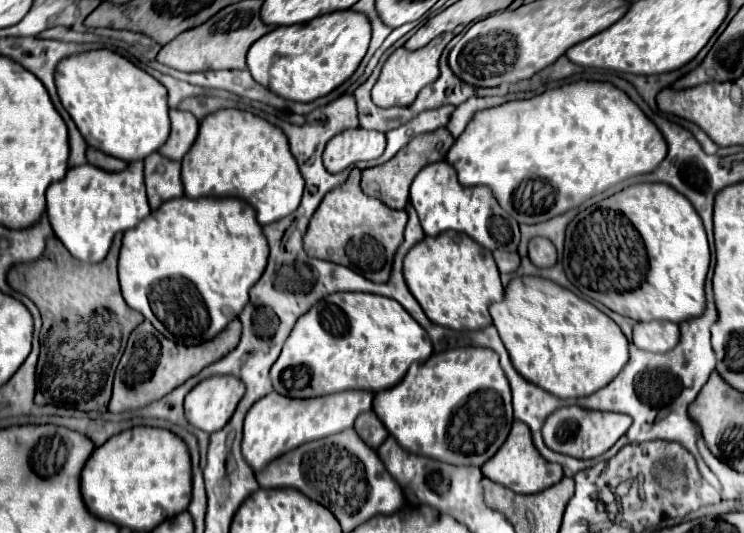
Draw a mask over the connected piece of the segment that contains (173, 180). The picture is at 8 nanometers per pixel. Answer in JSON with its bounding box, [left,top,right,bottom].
[144,151,184,211]

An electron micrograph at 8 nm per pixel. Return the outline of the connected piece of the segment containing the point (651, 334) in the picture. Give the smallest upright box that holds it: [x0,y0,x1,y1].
[634,321,680,353]

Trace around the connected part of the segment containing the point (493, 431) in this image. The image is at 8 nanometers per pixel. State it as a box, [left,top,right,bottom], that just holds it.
[374,347,512,467]

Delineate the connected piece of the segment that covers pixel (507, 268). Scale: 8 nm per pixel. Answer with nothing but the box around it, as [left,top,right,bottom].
[494,249,520,273]

